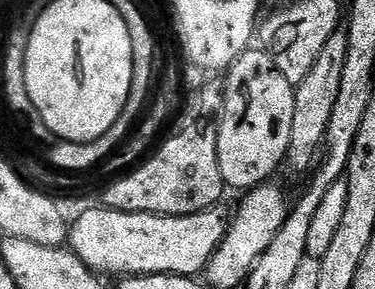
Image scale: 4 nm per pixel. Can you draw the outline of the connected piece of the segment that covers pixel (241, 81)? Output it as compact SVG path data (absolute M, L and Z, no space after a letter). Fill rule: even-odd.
M251 48L245 50L233 62L224 74L224 97L218 128L218 159L220 160L220 176L227 187L241 192L249 192L255 186L271 181L270 178L279 169L283 169L288 152L288 140L292 137L292 116L296 109L294 99L295 83L284 80L280 68L271 60L265 49Z

